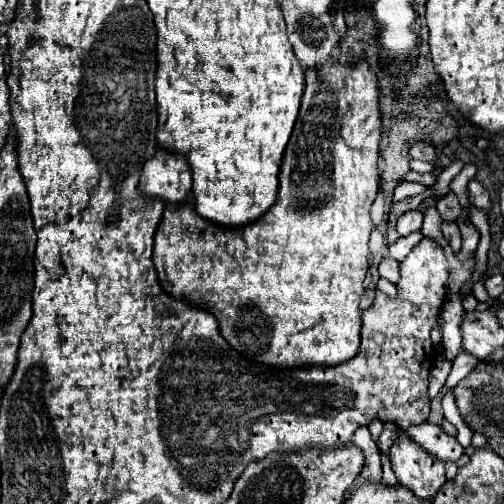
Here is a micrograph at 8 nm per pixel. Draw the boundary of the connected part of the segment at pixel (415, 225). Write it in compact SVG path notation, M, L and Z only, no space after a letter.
M407 210L397 220L397 234L399 236L409 236L411 232L415 232L419 228L421 228L421 212L419 210Z

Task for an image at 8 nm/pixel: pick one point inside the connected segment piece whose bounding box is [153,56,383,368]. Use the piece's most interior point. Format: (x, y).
(285, 289)

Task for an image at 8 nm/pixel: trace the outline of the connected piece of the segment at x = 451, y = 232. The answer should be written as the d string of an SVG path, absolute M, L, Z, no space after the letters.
M443 222L443 236L447 238L447 242L451 242L451 250L457 256L461 252L461 232L459 232L459 226L455 222Z

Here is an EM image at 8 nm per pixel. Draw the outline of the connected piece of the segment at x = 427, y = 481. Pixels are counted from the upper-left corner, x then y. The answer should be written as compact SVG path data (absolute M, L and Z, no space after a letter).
M399 438L389 450L389 458L399 484L407 486L417 498L433 500L447 480L445 466L421 446L415 446L411 438Z

